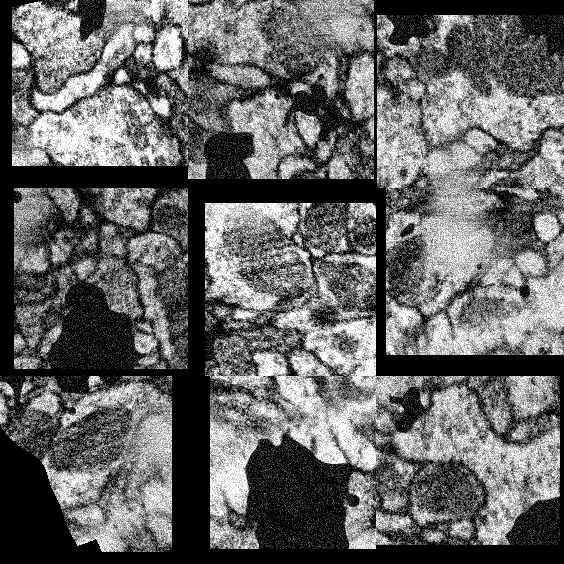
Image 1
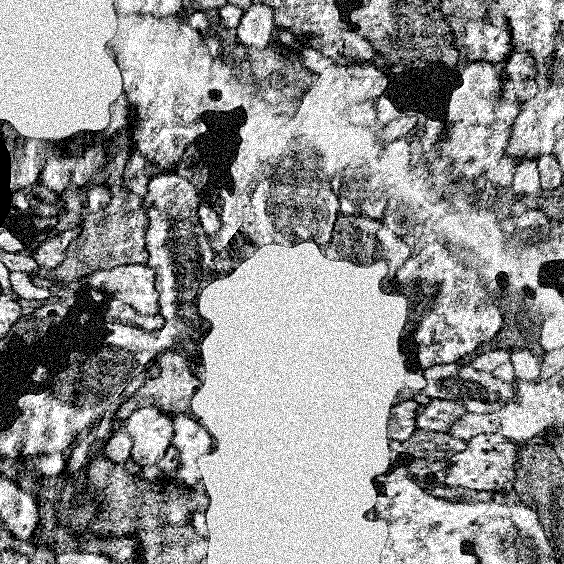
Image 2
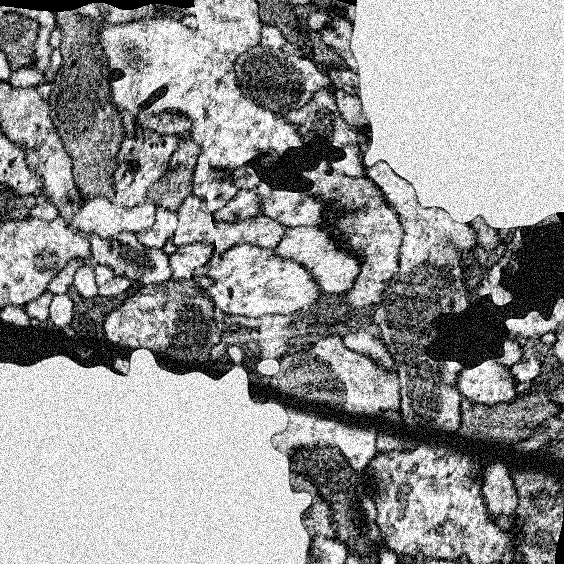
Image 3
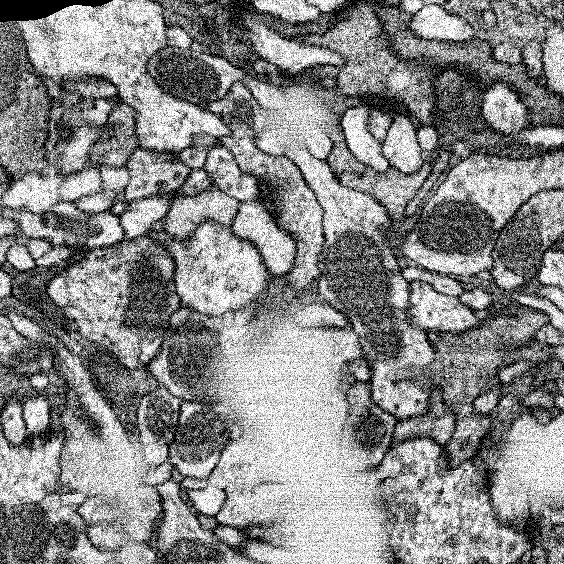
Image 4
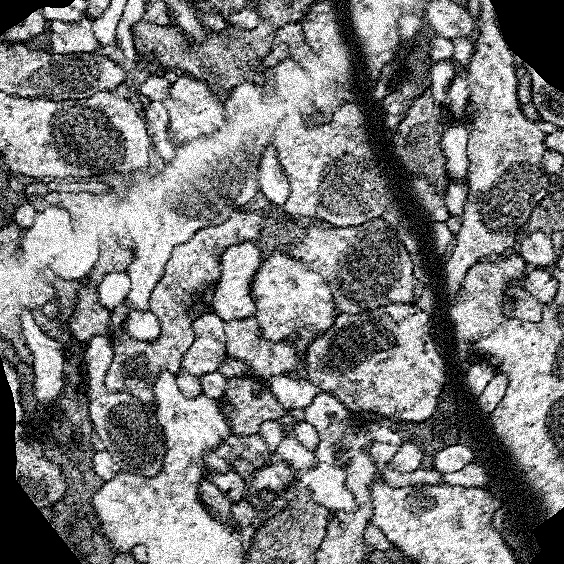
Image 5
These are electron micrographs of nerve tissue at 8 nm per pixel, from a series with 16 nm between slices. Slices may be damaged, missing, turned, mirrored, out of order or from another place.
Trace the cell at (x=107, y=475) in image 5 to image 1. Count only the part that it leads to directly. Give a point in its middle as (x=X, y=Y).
(x=464, y=529)

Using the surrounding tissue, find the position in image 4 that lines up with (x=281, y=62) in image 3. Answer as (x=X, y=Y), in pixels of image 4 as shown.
(x=193, y=61)

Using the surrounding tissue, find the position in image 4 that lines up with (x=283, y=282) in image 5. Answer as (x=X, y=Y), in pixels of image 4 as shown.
(x=237, y=276)

